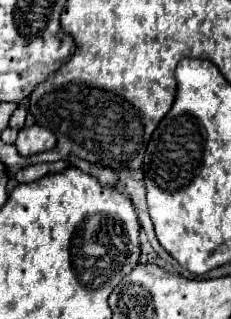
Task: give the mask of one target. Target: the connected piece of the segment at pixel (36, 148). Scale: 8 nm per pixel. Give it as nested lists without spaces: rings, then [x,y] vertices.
[[[32,125],[22,129],[16,139],[18,153],[26,157],[46,149],[54,149],[54,145],[56,145],[56,135],[50,129],[44,129],[42,125]]]

